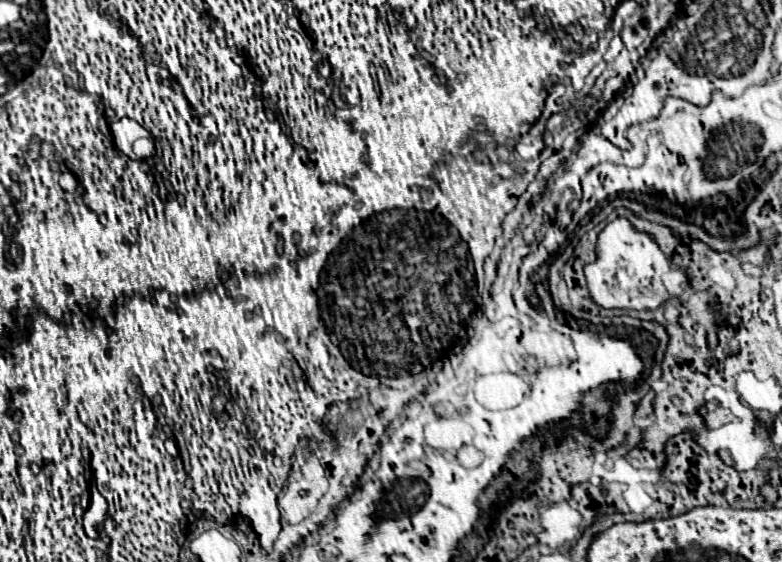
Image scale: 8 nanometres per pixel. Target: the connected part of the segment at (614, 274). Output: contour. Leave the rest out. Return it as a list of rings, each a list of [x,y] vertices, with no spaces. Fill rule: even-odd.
[[[617,217],[609,221],[599,233],[597,239],[597,259],[585,265],[585,277],[591,293],[591,301],[605,309],[635,309],[635,311],[655,311],[663,303],[671,299],[669,291],[663,285],[661,275],[671,271],[673,263],[661,251],[657,241],[633,227],[625,217]]]

